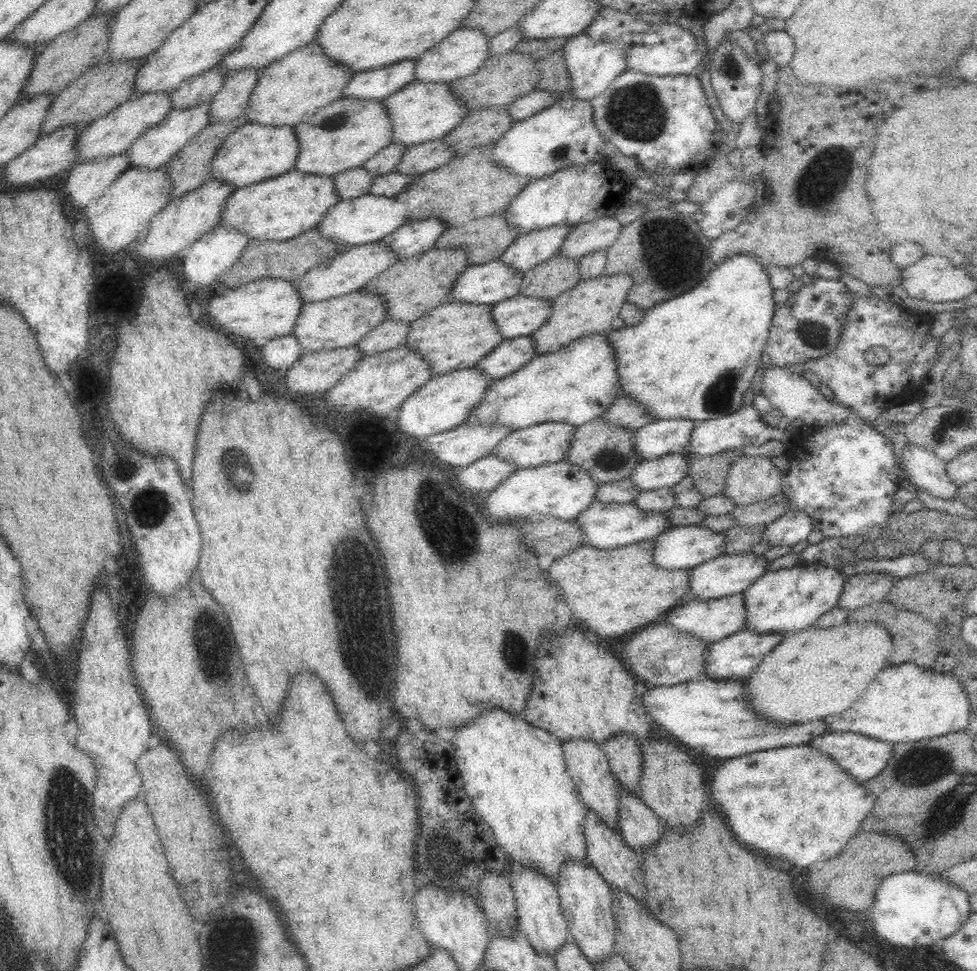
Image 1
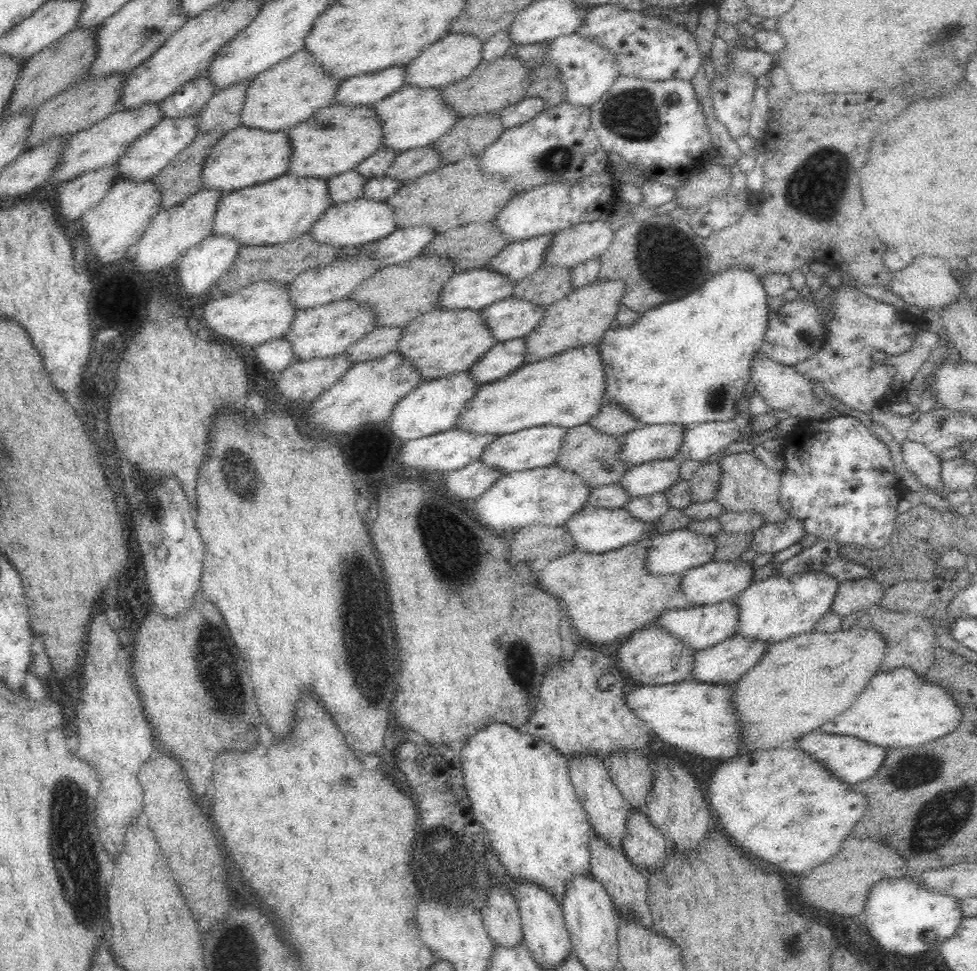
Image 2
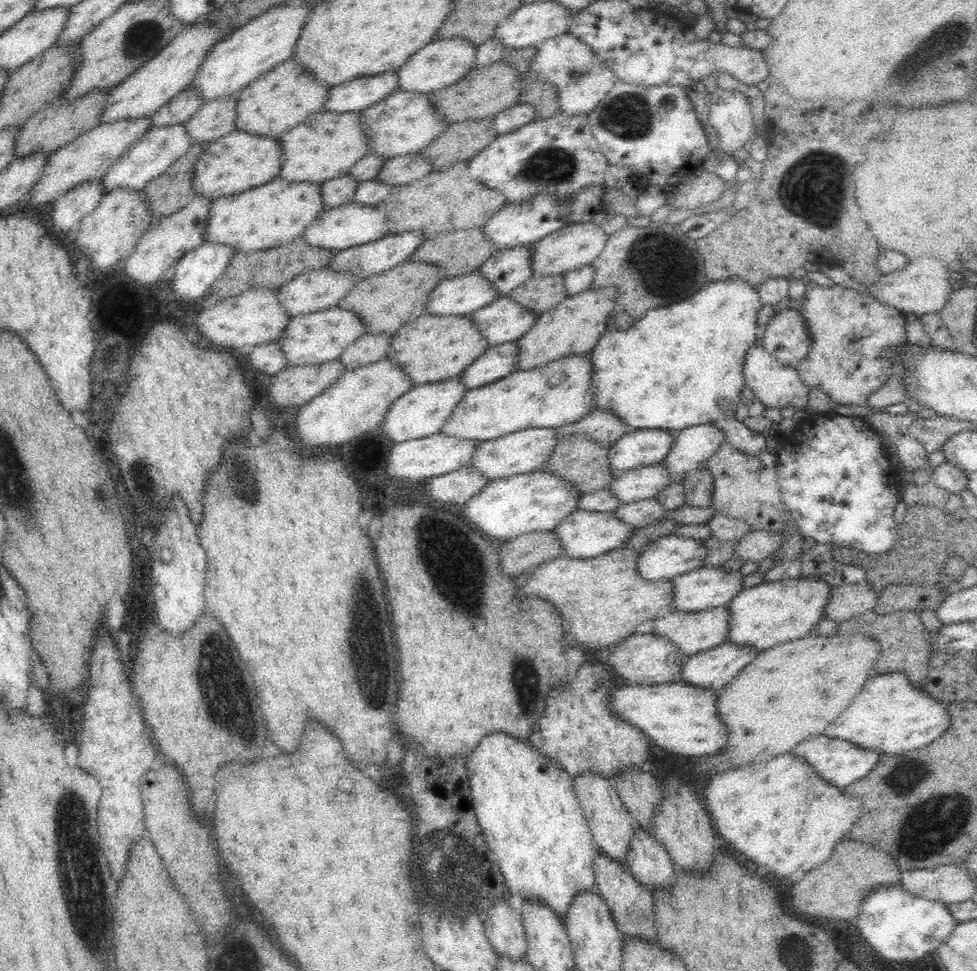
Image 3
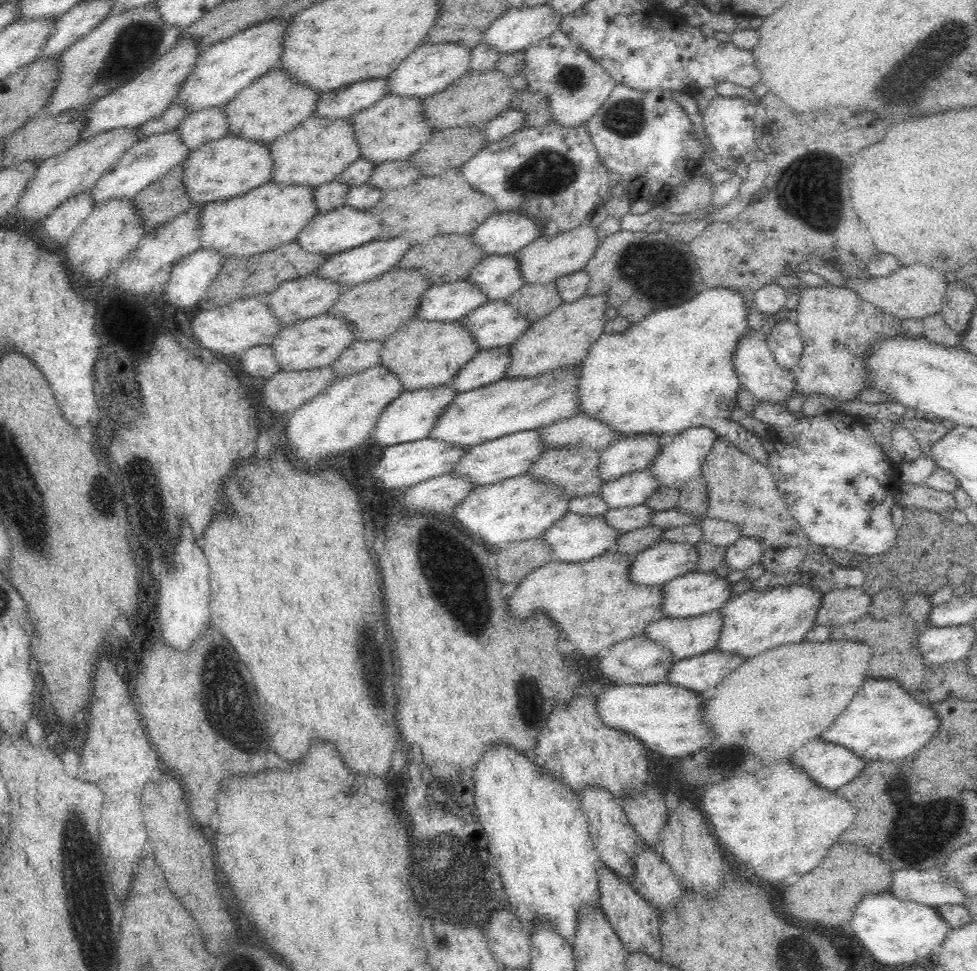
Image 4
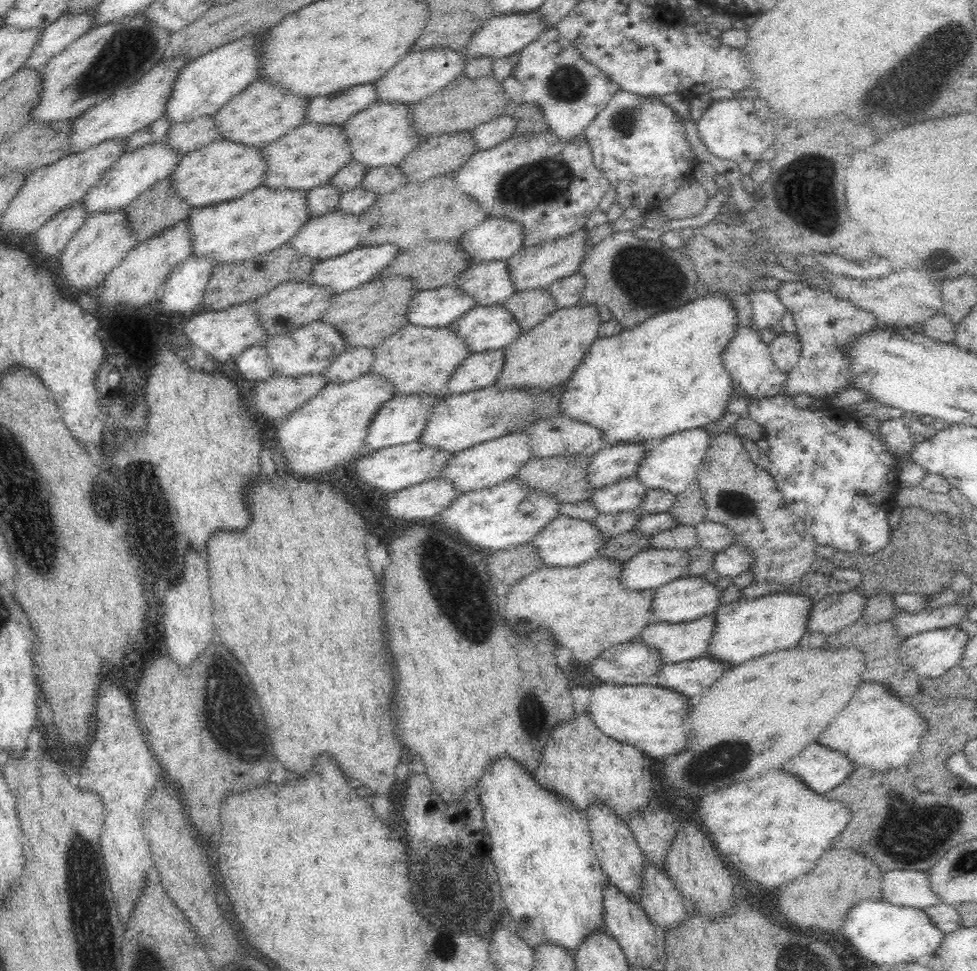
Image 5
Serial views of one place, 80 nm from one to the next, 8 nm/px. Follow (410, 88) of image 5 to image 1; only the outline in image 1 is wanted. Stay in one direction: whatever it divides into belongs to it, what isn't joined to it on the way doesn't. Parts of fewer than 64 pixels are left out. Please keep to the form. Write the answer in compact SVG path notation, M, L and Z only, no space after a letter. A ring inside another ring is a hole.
M460 27L444 37L436 46L429 48L415 59L414 81L422 83L450 83L476 72L488 56L489 38L480 30Z

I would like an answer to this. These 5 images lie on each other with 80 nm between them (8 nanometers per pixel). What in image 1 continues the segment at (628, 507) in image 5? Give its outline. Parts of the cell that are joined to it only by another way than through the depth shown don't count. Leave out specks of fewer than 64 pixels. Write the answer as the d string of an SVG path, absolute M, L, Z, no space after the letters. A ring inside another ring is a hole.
M668 454L641 460L630 473L630 479L636 485L636 491L648 492L678 484L687 475L686 470L682 455Z

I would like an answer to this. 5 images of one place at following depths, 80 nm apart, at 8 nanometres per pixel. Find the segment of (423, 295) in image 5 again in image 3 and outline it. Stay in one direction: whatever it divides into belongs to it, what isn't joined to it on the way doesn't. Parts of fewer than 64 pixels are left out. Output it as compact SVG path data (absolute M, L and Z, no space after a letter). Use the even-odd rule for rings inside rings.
M478 272L442 279L428 296L424 314L430 316L466 316L498 298L498 291Z

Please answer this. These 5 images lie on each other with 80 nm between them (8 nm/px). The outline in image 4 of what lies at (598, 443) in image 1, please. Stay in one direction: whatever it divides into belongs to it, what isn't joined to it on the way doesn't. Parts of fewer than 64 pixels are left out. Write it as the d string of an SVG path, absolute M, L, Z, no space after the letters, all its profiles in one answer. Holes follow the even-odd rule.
M556 448L556 450L548 450L538 459L534 460L534 464L526 470L526 475L530 475L542 483L554 483L564 492L562 495L566 499L582 498L583 496L594 495L598 493L600 486L603 485L600 479L601 452L589 450L588 448Z

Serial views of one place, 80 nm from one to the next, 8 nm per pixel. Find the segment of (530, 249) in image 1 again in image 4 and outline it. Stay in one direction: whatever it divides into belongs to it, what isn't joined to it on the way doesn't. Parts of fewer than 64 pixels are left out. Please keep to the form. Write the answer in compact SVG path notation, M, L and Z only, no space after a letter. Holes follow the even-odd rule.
M512 254L484 256L468 272L466 281L476 285L484 293L486 302L505 301L524 285L518 261Z

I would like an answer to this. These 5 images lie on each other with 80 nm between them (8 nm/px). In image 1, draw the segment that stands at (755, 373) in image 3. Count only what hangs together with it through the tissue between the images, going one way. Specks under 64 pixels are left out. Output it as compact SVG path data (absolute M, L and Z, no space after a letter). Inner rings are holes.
M772 365L766 368L760 368L755 384L756 391L766 397L772 408L780 410L783 416L788 418L801 418L805 425L830 426L830 424L840 424L848 416L854 413L850 407L840 403L826 400L821 392L805 378L803 374L791 372L787 367L780 368Z

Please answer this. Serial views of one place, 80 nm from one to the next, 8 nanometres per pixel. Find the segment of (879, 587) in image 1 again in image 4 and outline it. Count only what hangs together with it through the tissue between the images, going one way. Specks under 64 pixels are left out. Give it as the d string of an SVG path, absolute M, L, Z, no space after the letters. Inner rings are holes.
M860 587L824 593L814 624L833 630L866 615L870 605L871 598Z

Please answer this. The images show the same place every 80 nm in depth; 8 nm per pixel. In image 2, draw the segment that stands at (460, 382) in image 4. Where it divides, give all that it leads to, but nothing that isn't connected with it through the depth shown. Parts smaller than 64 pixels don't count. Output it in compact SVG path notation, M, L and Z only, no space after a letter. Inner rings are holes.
M524 338L497 343L487 354L473 364L468 372L478 386L505 378L524 365Z

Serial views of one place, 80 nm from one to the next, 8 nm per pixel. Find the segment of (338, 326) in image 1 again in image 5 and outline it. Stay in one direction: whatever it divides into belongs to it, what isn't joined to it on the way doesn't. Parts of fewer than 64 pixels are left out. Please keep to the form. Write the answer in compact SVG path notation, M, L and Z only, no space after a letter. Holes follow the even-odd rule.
M312 321L312 324L304 328L295 329L290 334L268 338L263 343L268 354L272 375L283 376L283 378L300 378L304 375L322 375L330 366L335 356L345 350L344 336L337 332L330 324L322 321Z

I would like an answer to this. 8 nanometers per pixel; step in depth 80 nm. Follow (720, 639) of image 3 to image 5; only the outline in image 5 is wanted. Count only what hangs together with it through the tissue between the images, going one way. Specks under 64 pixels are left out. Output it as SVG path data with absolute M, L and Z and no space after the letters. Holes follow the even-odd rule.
M714 613L683 623L652 622L642 629L638 640L656 650L660 663L671 665L706 657L714 626Z

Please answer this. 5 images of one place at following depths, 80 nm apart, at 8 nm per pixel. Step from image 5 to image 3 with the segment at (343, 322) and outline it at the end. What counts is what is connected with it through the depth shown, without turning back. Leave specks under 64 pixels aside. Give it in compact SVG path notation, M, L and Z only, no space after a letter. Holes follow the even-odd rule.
M404 261L390 270L359 280L340 298L336 307L356 313L365 325L366 334L393 335L404 324L425 313L428 296L441 280L442 274L434 265Z

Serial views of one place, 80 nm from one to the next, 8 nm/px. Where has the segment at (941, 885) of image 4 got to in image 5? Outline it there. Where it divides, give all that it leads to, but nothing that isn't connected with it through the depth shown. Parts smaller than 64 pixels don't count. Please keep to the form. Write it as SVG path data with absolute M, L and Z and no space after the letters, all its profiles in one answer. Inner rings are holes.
M922 870L884 871L878 898L894 905L919 909L940 903L940 897L932 892L928 881Z

